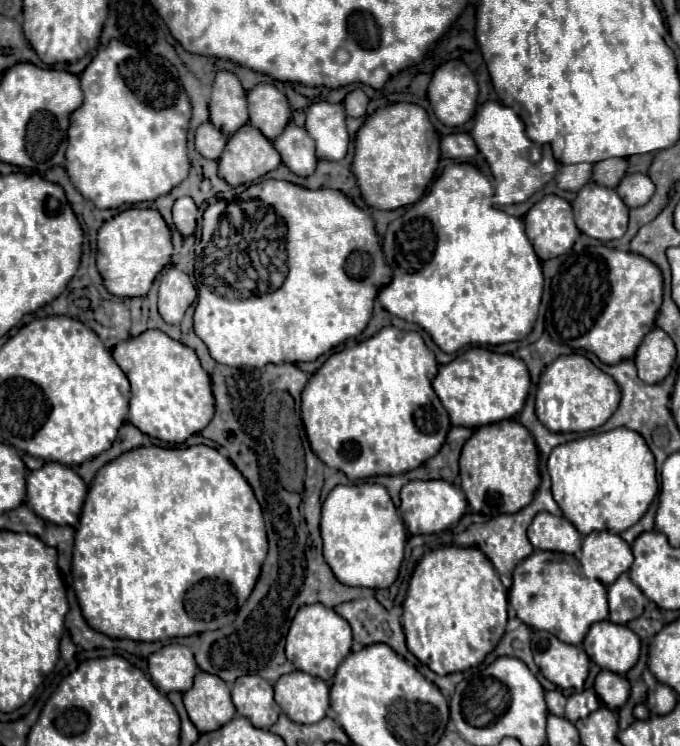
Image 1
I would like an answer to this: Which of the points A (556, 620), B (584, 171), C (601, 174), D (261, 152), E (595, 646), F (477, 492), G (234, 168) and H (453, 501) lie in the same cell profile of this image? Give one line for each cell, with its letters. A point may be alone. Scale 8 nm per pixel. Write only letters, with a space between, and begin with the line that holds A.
A
B
C
D G
E
F
H

